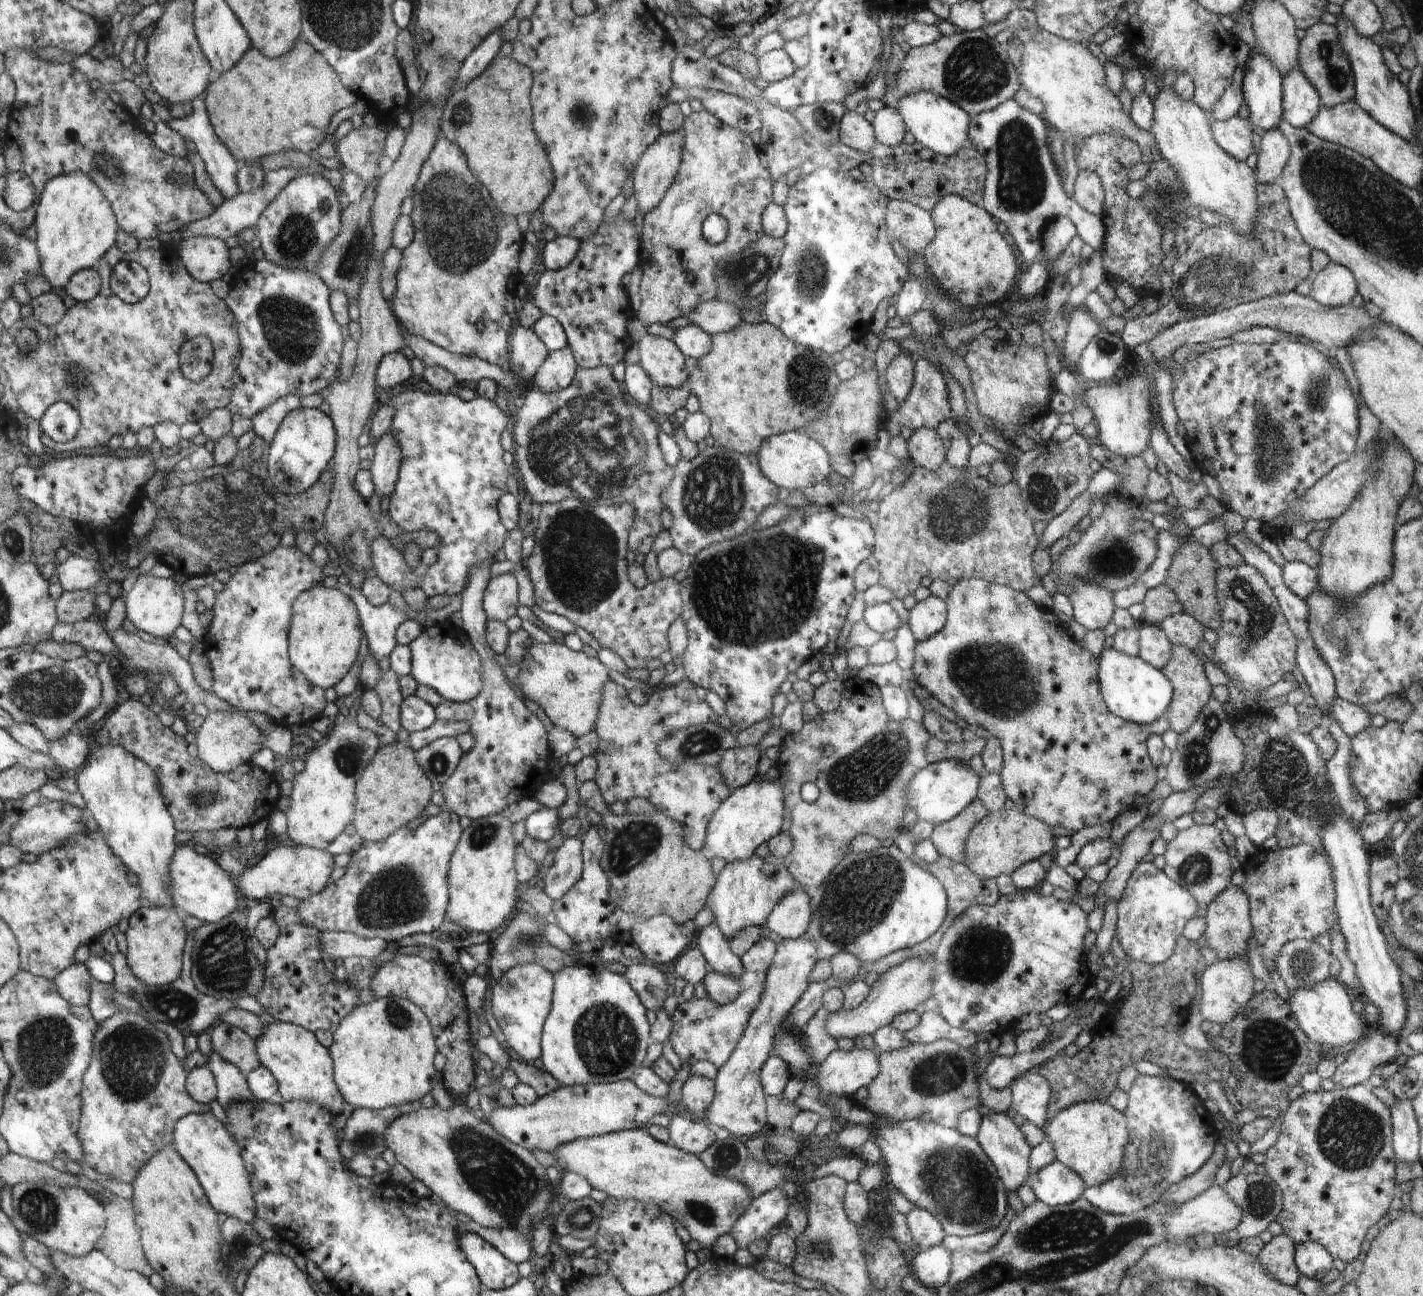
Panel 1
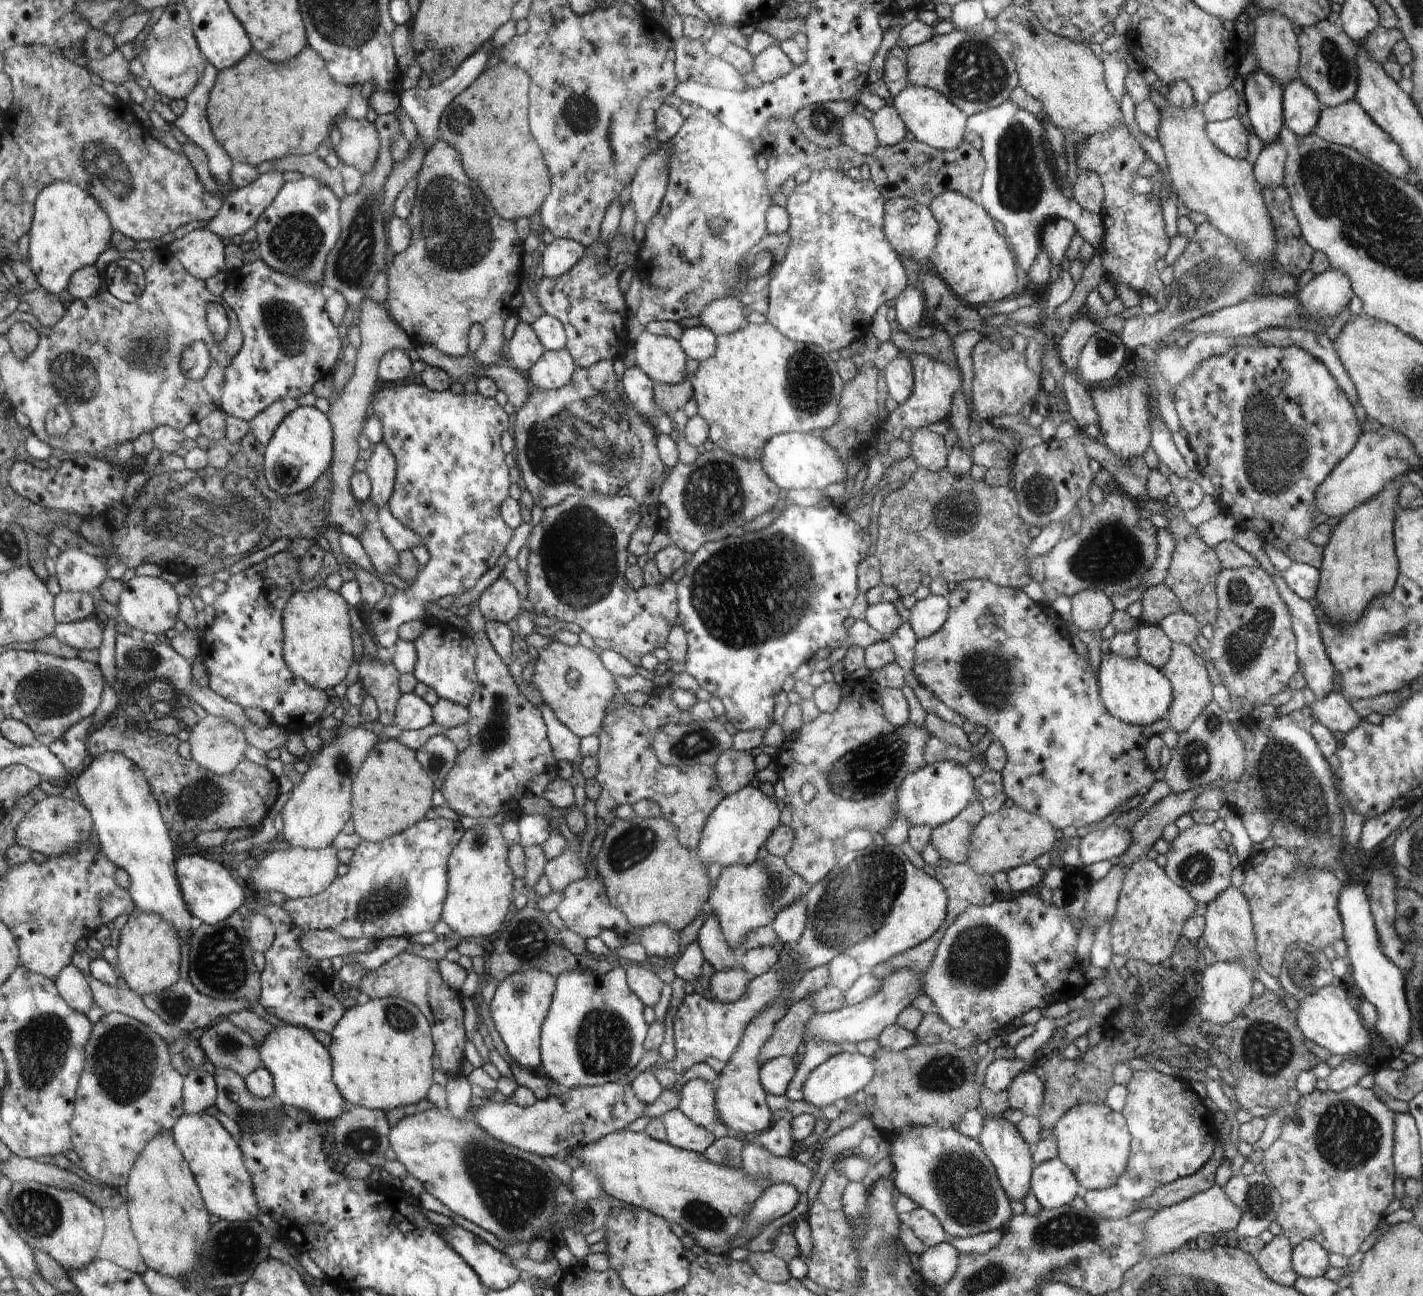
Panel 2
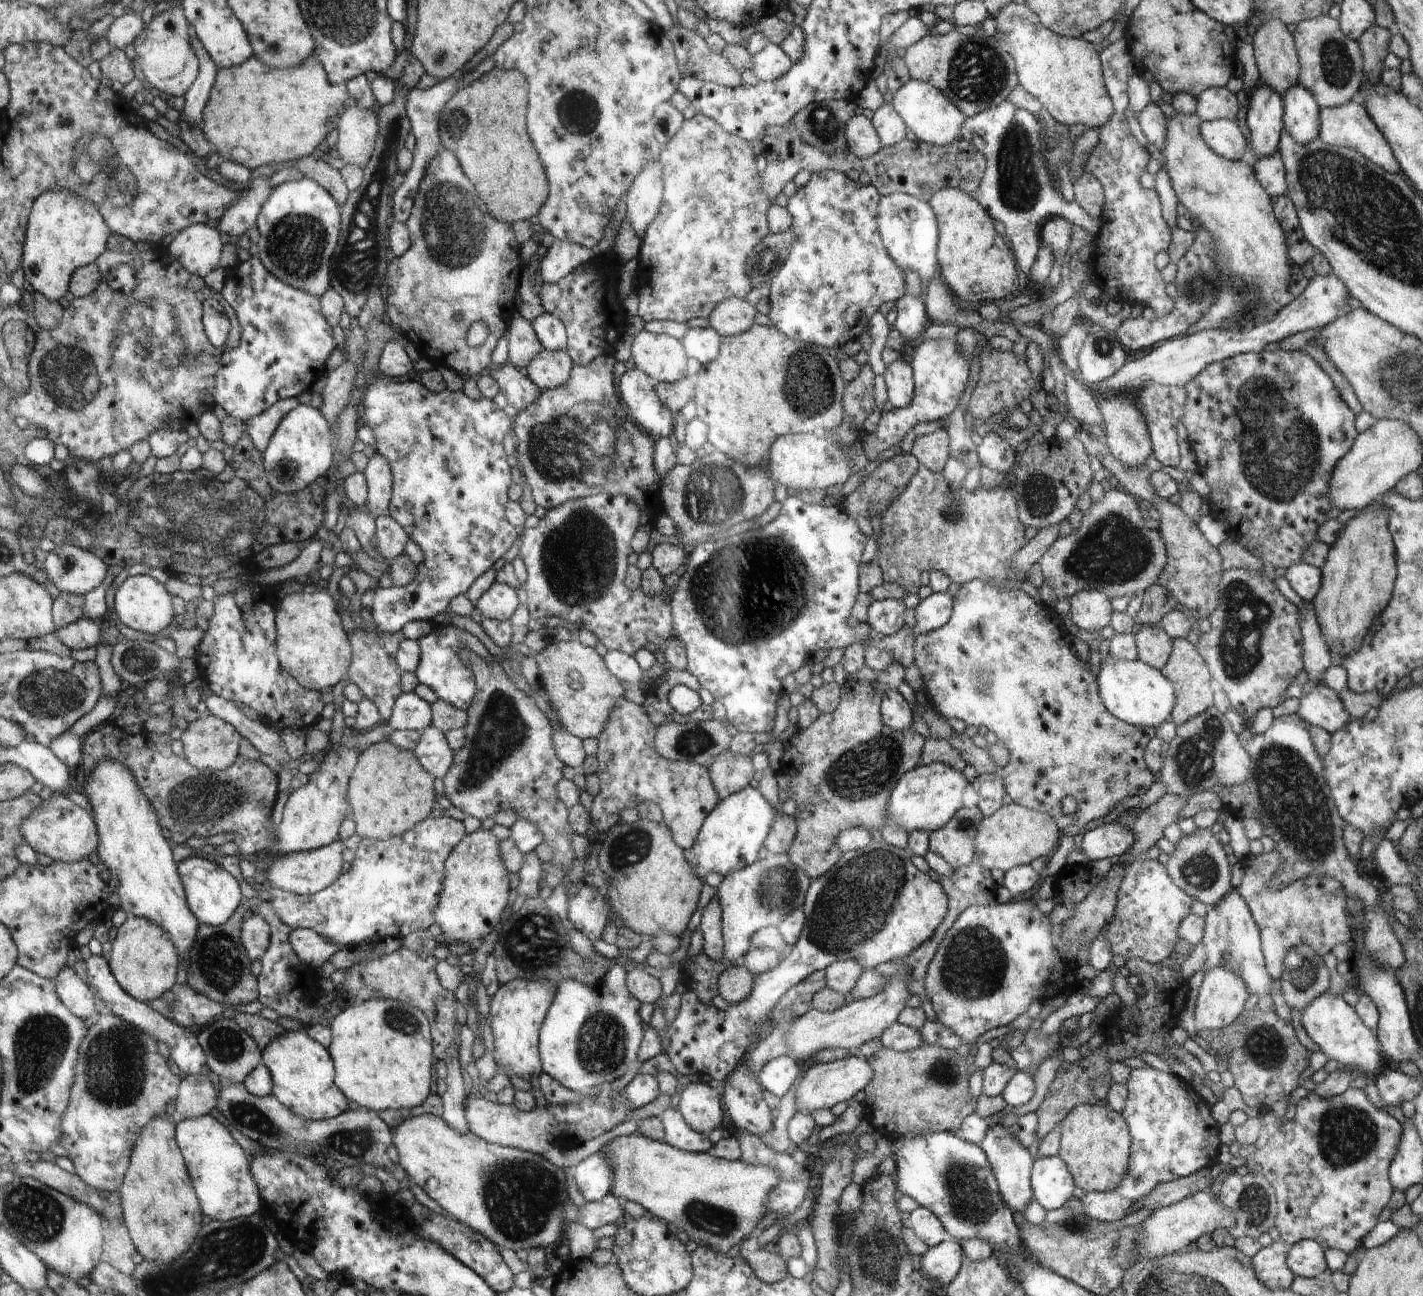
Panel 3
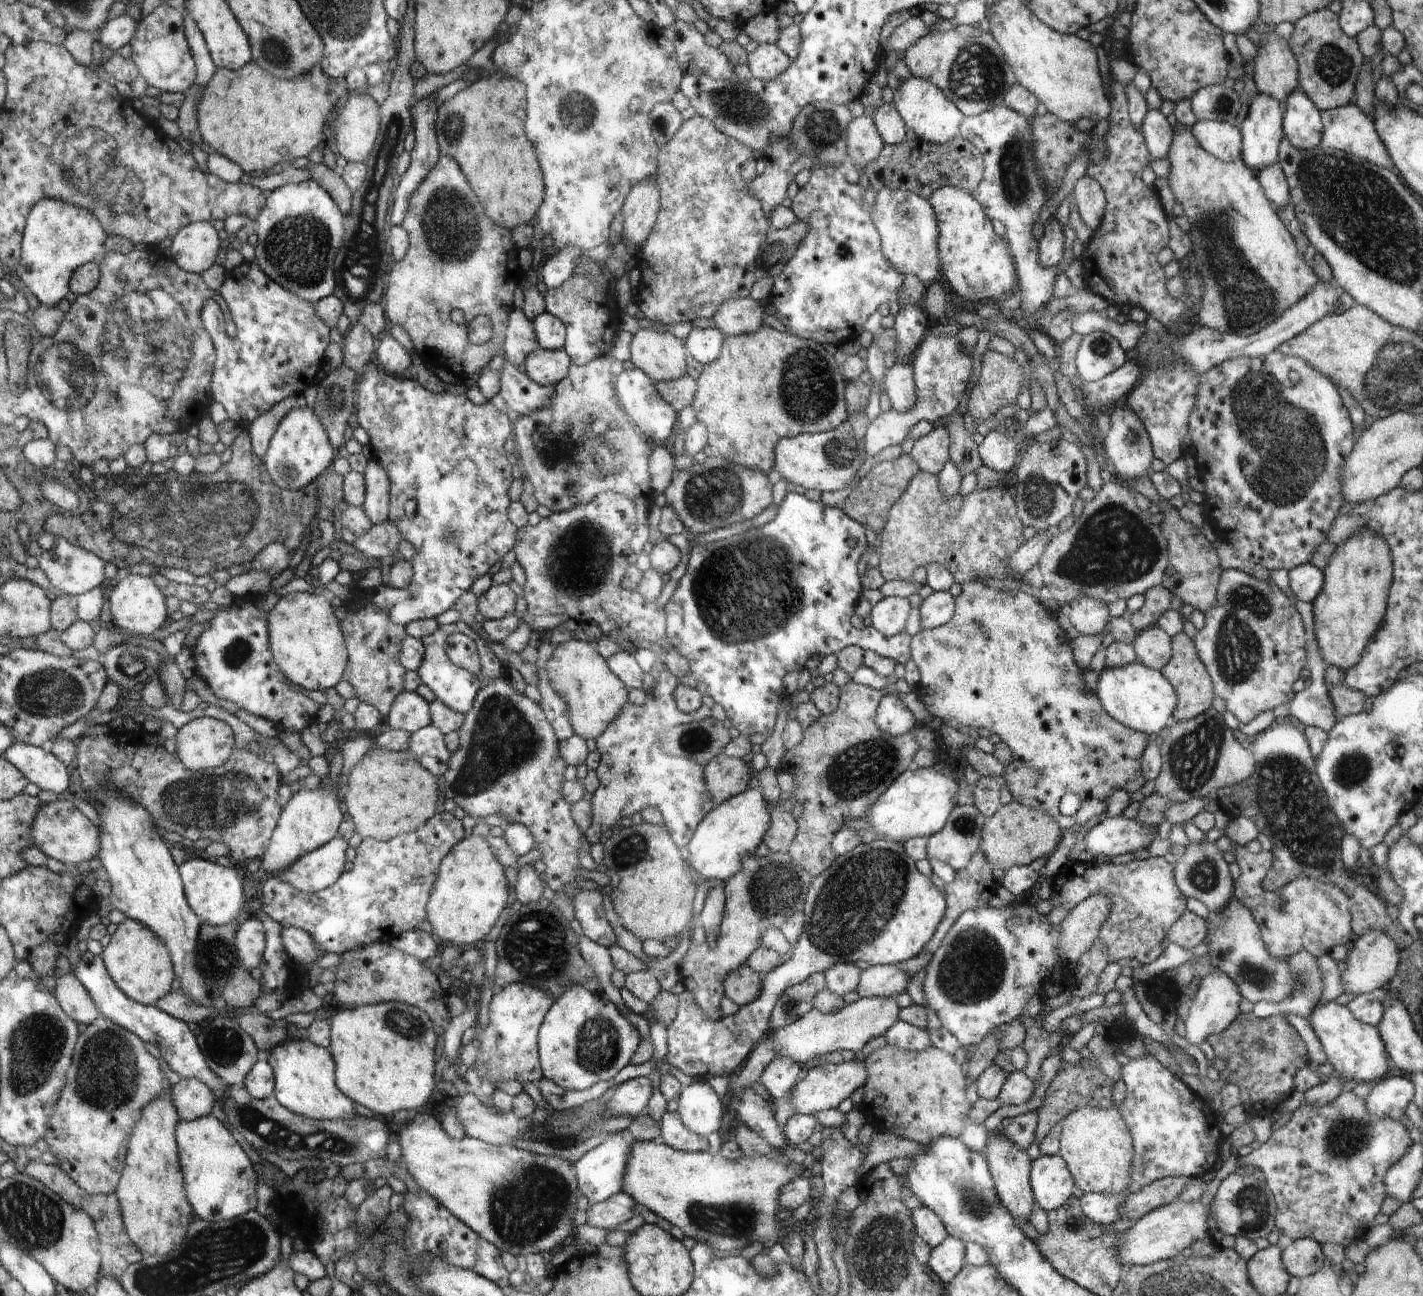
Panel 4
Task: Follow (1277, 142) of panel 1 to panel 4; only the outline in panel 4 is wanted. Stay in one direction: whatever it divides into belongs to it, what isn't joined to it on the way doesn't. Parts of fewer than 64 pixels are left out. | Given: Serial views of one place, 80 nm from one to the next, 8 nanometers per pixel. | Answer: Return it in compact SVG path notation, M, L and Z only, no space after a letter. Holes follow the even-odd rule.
M1278 160L1260 169L1256 175L1265 195L1276 210L1290 202L1289 186Z

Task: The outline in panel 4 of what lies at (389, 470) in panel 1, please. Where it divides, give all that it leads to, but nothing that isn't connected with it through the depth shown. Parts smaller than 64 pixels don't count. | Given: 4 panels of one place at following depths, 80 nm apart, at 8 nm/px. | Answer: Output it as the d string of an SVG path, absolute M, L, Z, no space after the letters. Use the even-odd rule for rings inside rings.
M370 459L363 472L365 501L362 508L372 524L388 520L388 500L391 500L391 479L387 469L377 460Z

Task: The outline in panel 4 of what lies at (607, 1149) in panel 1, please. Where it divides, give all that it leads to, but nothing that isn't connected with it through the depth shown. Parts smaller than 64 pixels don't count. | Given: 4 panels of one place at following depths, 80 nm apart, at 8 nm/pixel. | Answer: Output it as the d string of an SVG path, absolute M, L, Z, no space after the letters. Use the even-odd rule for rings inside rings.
M630 1140L629 1155L622 1175L621 1191L633 1198L637 1204L646 1206L661 1218L678 1226L685 1236L694 1238L698 1243L708 1243L714 1250L722 1252L740 1252L750 1242L772 1238L778 1232L776 1210L778 1196L782 1187L800 1174L806 1173L802 1166L780 1159L765 1156L754 1158L740 1157L728 1160L720 1155L711 1155L708 1151L679 1151L661 1141Z

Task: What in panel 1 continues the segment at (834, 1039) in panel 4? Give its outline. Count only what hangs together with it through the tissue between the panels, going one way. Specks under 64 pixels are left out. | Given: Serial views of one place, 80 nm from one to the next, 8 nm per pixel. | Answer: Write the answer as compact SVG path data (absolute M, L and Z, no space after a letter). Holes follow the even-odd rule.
M934 956L927 959L913 958L905 960L897 967L889 968L870 988L862 1004L854 1010L844 1013L833 1013L826 1020L826 1030L837 1040L839 1036L854 1038L854 1036L871 1034L883 1026L888 1026L899 1014L914 1011L922 1002L926 1002L933 994L933 969L935 968Z

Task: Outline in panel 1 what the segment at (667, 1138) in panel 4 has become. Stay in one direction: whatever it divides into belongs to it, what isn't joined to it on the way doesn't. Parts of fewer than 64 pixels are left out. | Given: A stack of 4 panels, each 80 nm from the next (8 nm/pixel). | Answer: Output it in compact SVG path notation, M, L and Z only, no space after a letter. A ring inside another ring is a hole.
M682 1115L670 1117L669 1135L672 1145L688 1153L702 1154L715 1144L714 1132L704 1122L692 1120Z

